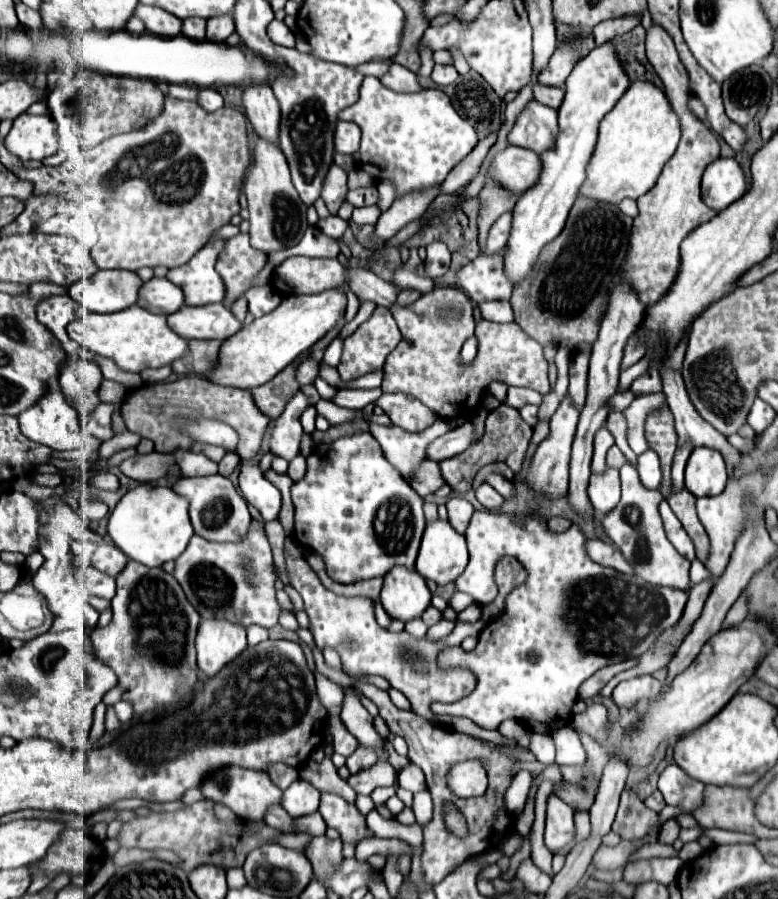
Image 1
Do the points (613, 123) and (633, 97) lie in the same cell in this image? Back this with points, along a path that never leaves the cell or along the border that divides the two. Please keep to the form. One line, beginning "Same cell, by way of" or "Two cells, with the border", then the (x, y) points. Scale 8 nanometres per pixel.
Same cell, by way of (620, 109)

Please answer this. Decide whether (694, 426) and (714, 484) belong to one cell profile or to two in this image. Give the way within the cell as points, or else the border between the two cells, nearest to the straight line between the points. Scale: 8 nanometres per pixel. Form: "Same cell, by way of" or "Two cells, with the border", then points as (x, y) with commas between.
Two cells, with the border (685, 487), (685, 467), (688, 458), (690, 458), (690, 454), (693, 454), (695, 449), (702, 446), (717, 450), (722, 455), (730, 474)

